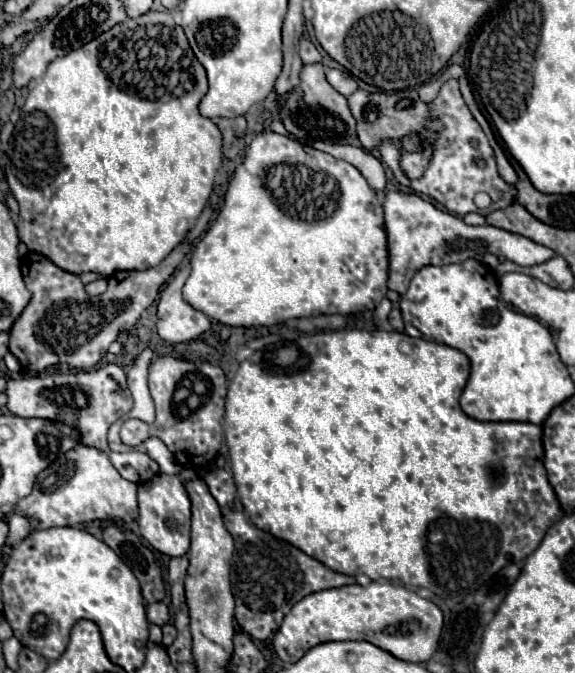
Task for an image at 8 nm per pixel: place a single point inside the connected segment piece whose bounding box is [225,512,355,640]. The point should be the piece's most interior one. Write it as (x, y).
(268, 576)

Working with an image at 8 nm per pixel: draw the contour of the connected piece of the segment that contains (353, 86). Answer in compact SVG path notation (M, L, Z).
M327 68L325 74L327 74L327 82L329 82L337 92L341 92L343 96L351 96L351 94L357 90L357 82L355 82L355 78L353 78L349 72Z

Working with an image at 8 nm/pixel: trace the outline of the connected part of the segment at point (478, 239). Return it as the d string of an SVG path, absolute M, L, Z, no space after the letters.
M387 190L383 196L385 232L389 248L389 290L405 294L409 282L417 270L423 266L445 266L455 262L465 262L467 258L481 258L483 254L505 256L519 266L535 266L553 258L553 250L535 244L533 240L513 234L495 226L469 226L459 216L441 212L431 202L417 194L403 194L399 190Z

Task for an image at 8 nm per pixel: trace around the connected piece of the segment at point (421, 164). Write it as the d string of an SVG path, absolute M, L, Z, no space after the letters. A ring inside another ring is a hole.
M421 150L421 152L413 152L413 154L403 154L401 158L401 168L405 170L405 174L409 174L409 178L419 178L425 172L425 166L429 164L431 158L431 150Z

